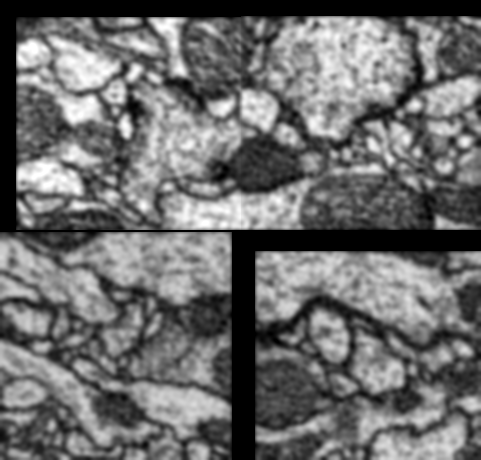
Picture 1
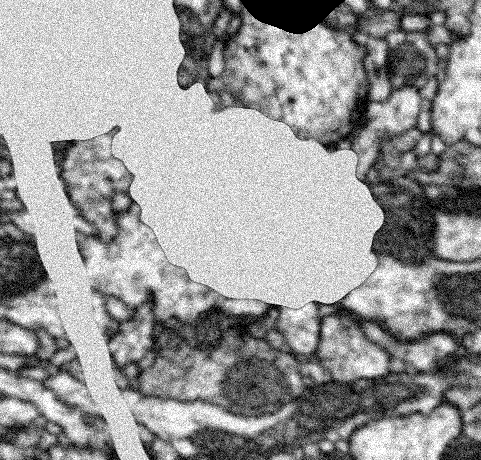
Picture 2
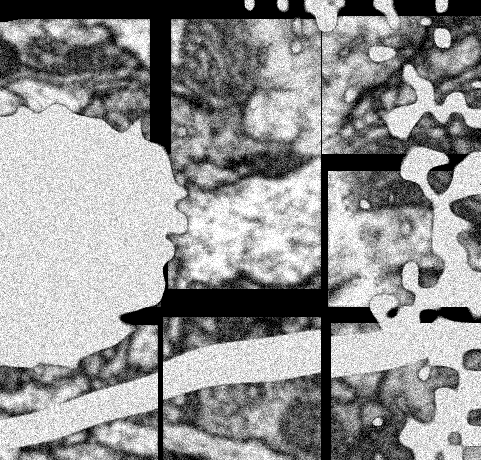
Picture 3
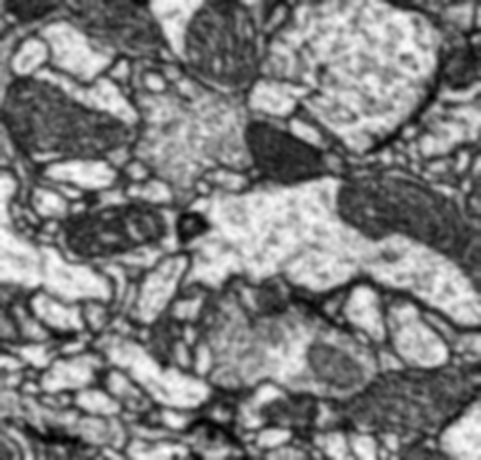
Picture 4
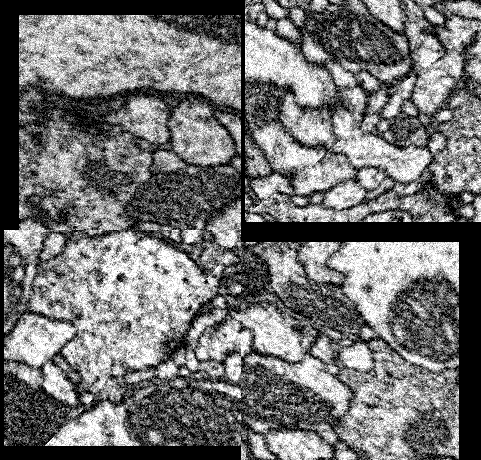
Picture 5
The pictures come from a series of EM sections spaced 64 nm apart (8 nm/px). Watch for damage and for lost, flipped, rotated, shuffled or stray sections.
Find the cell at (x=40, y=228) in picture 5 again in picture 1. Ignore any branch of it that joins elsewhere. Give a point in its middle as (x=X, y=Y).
(x=199, y=453)

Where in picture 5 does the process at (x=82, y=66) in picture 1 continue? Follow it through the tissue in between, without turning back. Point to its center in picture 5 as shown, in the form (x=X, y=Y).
(x=276, y=334)

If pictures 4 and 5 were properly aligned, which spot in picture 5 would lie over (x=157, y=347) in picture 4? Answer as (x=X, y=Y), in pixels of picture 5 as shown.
(x=396, y=135)

